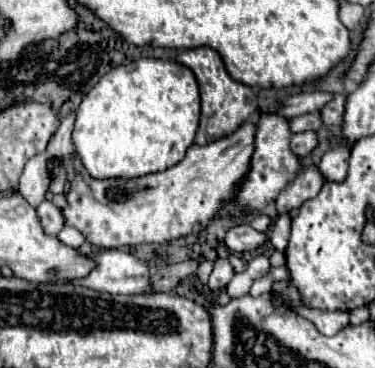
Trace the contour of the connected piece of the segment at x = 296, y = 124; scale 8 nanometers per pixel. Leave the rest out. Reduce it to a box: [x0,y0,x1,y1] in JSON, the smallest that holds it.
[291,114,323,132]

